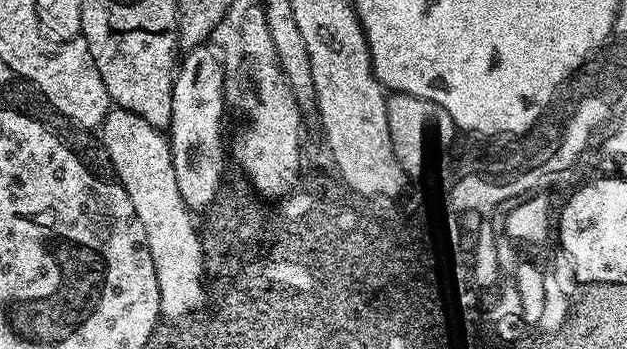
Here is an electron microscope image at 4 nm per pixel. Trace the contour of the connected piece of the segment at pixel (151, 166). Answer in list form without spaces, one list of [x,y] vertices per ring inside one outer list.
[[[117,107],[111,108],[110,114],[102,120],[101,133],[102,145],[110,156],[111,167],[114,168],[113,176],[117,184],[124,187],[128,199],[132,199],[136,215],[140,219],[140,227],[144,227],[146,246],[156,267],[162,317],[182,317],[185,313],[196,312],[204,305],[204,277],[182,277],[182,269],[176,265],[174,255],[176,243],[166,239],[158,241],[158,211],[164,211],[162,215],[170,215],[170,211],[176,215],[182,215],[182,211],[192,213],[184,199],[180,199],[180,187],[176,187],[176,171],[172,171],[167,134],[152,127],[152,123],[140,119],[140,115]]]

